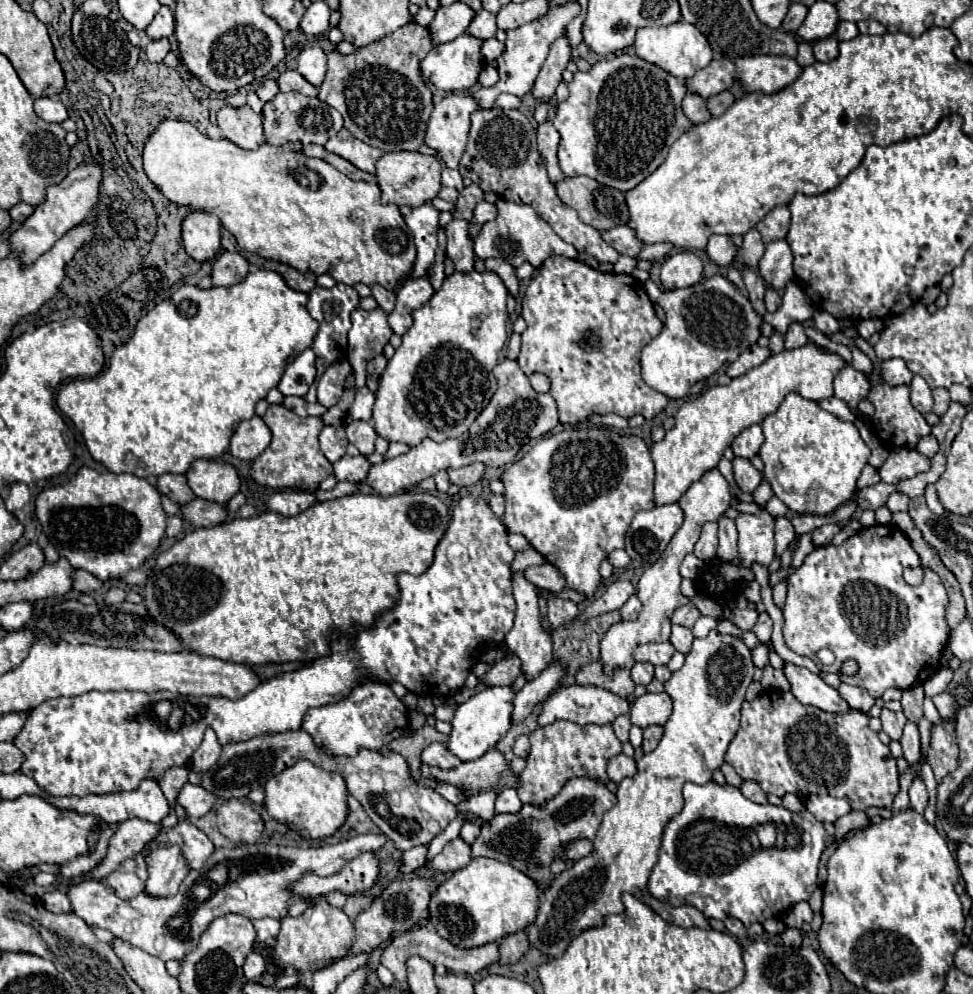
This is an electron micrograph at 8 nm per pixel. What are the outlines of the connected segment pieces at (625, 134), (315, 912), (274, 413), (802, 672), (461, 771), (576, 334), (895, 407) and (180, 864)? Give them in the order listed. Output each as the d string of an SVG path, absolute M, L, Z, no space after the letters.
M625 52L615 54L615 58L609 60L599 60L589 72L577 72L575 80L569 84L569 98L557 106L559 112L553 120L555 130L561 134L561 170L565 172L565 176L585 174L621 192L635 188L641 180L645 180L663 164L671 144L691 128L691 122L681 110L681 100L685 92L685 82L673 78L659 66L653 66Z
M313 904L301 916L285 916L281 920L281 930L277 934L277 944L273 948L273 962L279 968L293 968L295 972L317 972L333 964L335 960L343 958L353 946L353 942L353 924L341 908L329 904Z
M283 404L269 406L263 422L271 430L271 444L267 450L257 456L251 464L251 478L269 488L291 488L301 492L315 492L319 488L319 482L333 474L331 462L323 456L317 444L317 436L323 428L321 418L301 418L293 414L293 410L285 408Z
M785 664L785 676L791 682L791 692L801 704L811 704L821 708L823 712L849 712L849 704L839 696L835 688L825 684L817 674L809 672L807 668Z
M497 748L487 750L487 754L483 754L475 762L463 762L451 770L443 770L429 764L421 764L419 770L425 778L459 786L465 798L487 790L499 794L503 788L519 788L519 776L511 772L509 762Z
M565 256L549 258L537 276L527 286L523 298L521 316L527 322L527 330L521 334L523 344L517 364L525 374L541 372L551 380L549 394L557 402L561 424L577 426L591 414L619 414L629 418L633 414L643 414L647 420L659 414L667 406L667 398L657 394L641 380L641 350L661 332L663 324L655 316L653 302L649 300L643 284L629 274L599 272L579 260Z
M879 374L869 376L871 392L867 400L875 406L875 414L871 418L873 430L887 446L915 446L923 436L931 434L931 426L923 420L921 412L917 412L909 402L909 386L889 386Z
M179 846L149 850L149 878L145 892L149 896L173 896L189 868Z

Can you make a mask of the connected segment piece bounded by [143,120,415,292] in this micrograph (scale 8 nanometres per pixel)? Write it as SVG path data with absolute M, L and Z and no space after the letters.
M165 120L161 122L161 126L149 136L145 150L143 150L143 164L145 164L145 172L149 176L149 180L175 204L185 204L193 210L205 210L205 212L213 212L219 216L221 224L235 236L239 248L255 252L263 258L271 258L271 260L279 260L285 262L297 270L313 270L317 276L319 274L329 274L333 276L337 282L343 282L347 286L355 286L355 284L381 284L383 288L397 292L401 286L401 280L405 276L409 276L413 272L413 264L415 264L415 242L413 242L413 234L409 232L399 208L395 204L381 204L381 190L377 184L371 182L353 182L351 178L347 178L345 174L341 174L339 170L335 170L331 164L327 164L325 160L319 158L307 158L301 152L293 152L293 150L285 150L281 146L271 146L271 144L261 144L257 150L243 150L239 146L235 146L229 140L211 140L209 136L201 134L195 126L191 126L189 122L181 122L181 120Z

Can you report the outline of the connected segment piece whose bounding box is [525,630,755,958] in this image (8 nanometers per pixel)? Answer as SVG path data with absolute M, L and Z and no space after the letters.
M711 630L705 638L693 640L693 648L685 656L685 664L677 672L673 672L673 676L665 682L665 692L673 700L673 714L663 726L665 734L659 746L637 762L637 774L633 778L625 778L619 784L617 806L605 812L603 822L595 836L593 852L573 862L569 870L555 876L553 884L541 894L539 916L529 928L525 928L529 944L533 948L547 954L549 958L563 956L571 940L579 936L583 930L603 926L607 914L625 912L625 906L621 900L623 892L637 896L647 888L651 868L657 862L657 850L661 846L663 828L675 814L683 810L683 796L681 796L683 784L685 782L707 784L713 772L721 766L729 742L735 738L735 732L739 728L739 710L741 710L741 704L745 702L745 690L753 680L753 670L755 666L751 662L751 650L743 644L741 638Z

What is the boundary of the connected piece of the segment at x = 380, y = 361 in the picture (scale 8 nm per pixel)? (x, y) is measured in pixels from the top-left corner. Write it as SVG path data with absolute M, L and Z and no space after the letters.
M379 354L377 358L373 358L373 360L369 362L369 366L367 366L367 388L369 388L371 392L377 390L379 378L381 378L385 366L387 366L387 358L385 358L383 354Z

